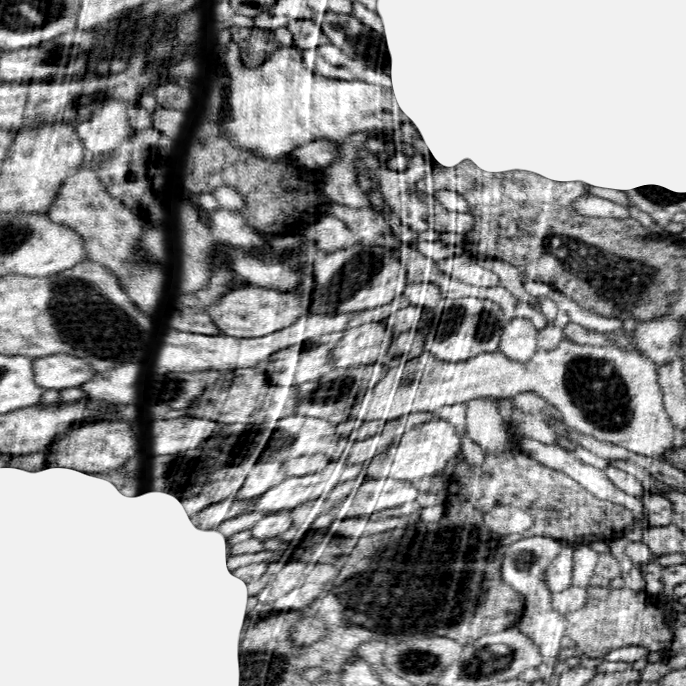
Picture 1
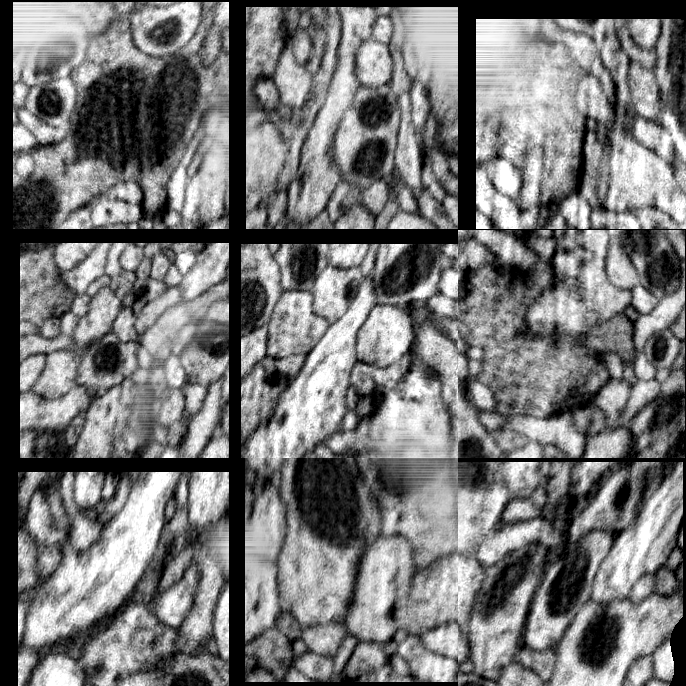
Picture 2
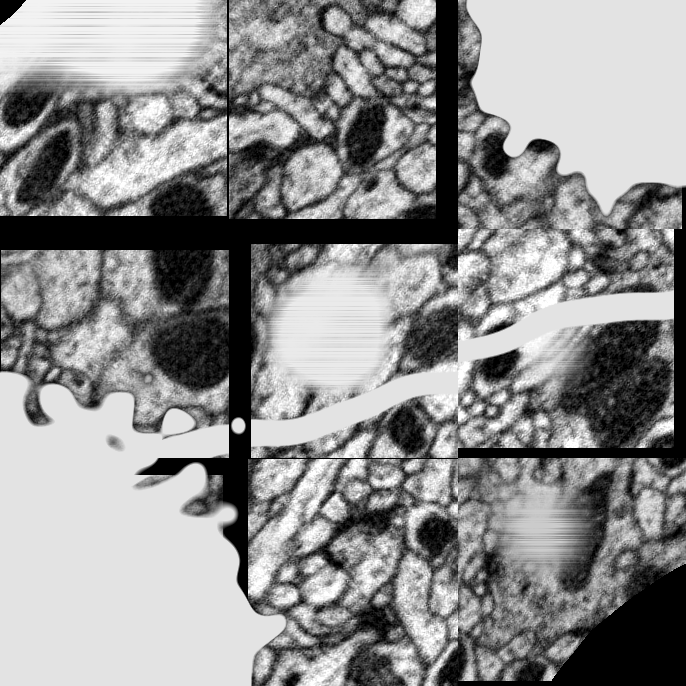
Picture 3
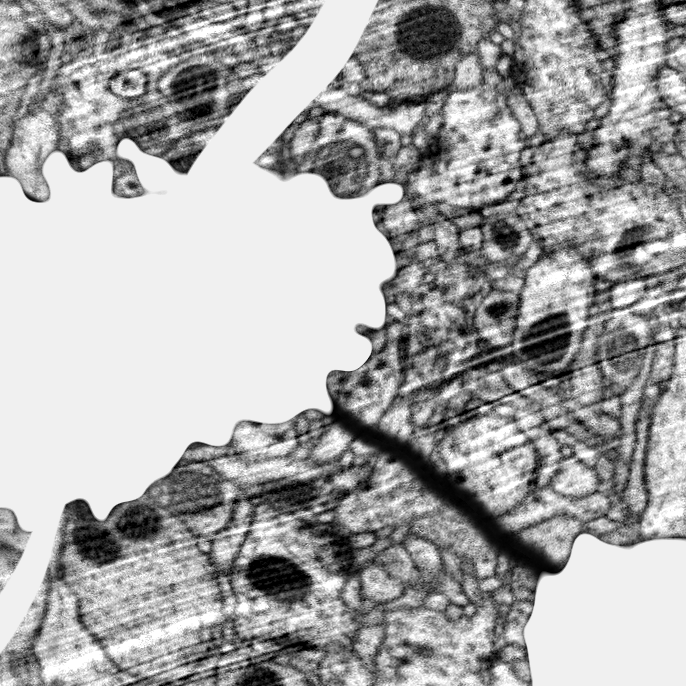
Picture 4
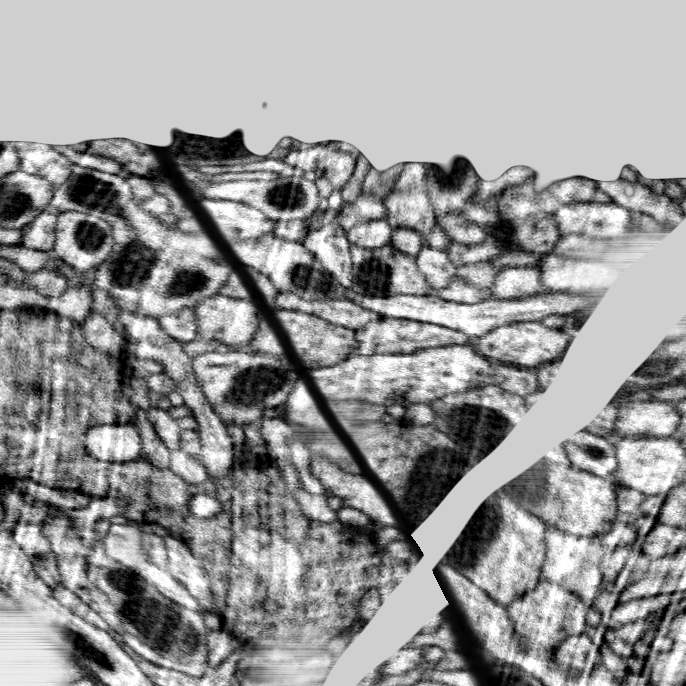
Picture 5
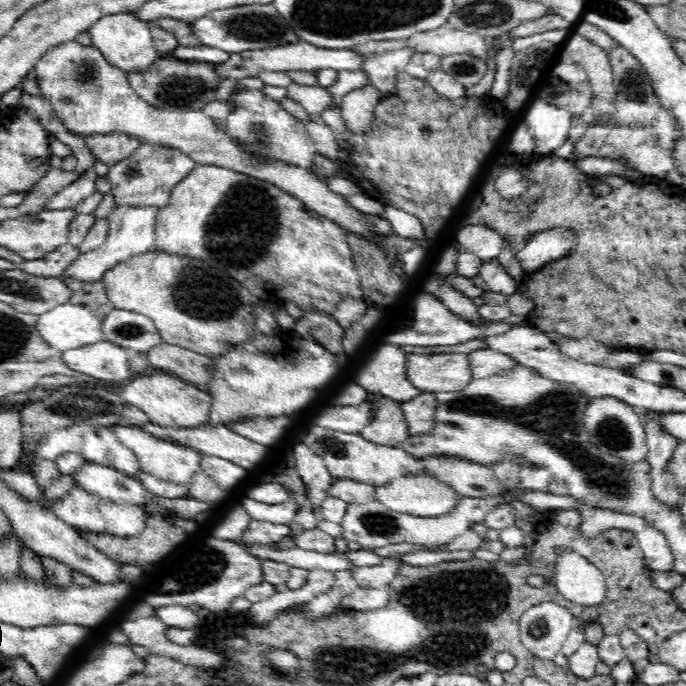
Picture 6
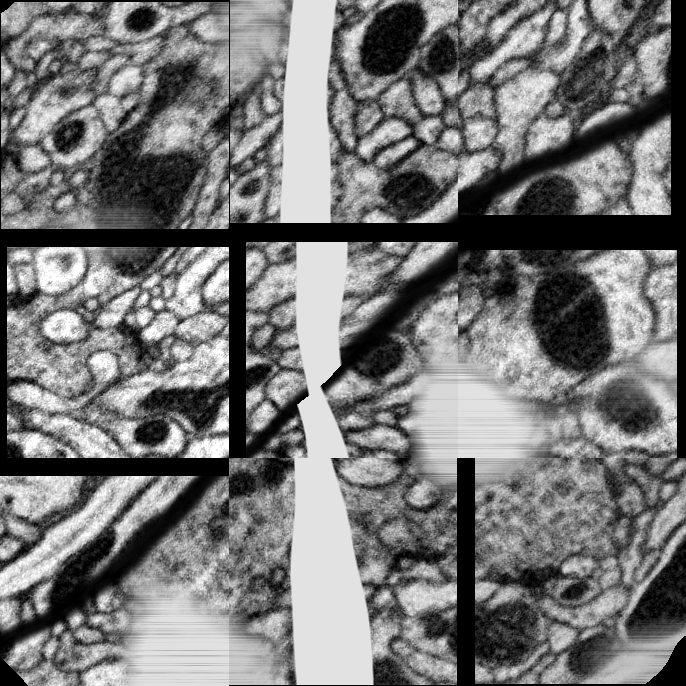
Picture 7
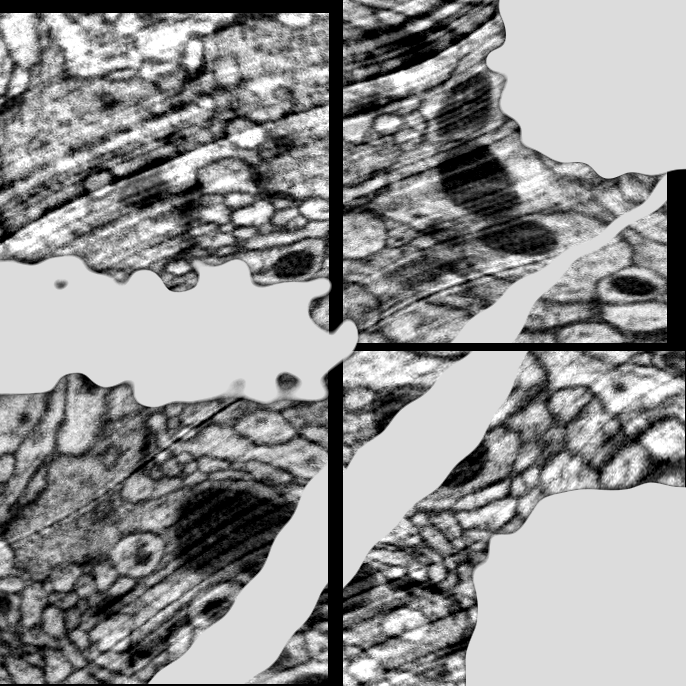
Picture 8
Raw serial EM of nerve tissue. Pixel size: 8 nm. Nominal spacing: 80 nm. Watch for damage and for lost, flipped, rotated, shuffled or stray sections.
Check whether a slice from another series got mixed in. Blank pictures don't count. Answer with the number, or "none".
4

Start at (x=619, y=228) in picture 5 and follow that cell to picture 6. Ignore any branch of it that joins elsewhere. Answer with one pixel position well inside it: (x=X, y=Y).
(x=81, y=510)

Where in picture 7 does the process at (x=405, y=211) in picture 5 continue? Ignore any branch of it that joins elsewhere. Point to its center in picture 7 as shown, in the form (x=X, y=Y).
(x=396, y=101)

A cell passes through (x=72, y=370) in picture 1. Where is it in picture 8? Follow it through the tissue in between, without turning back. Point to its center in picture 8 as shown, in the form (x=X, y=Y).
(x=636, y=285)

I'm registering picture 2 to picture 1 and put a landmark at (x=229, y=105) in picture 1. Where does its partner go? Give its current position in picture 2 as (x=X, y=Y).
(x=557, y=350)

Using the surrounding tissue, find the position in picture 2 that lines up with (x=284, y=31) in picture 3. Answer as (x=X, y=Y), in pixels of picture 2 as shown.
(x=521, y=312)

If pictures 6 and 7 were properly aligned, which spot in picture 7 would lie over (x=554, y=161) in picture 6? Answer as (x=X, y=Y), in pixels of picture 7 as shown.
(x=379, y=573)

